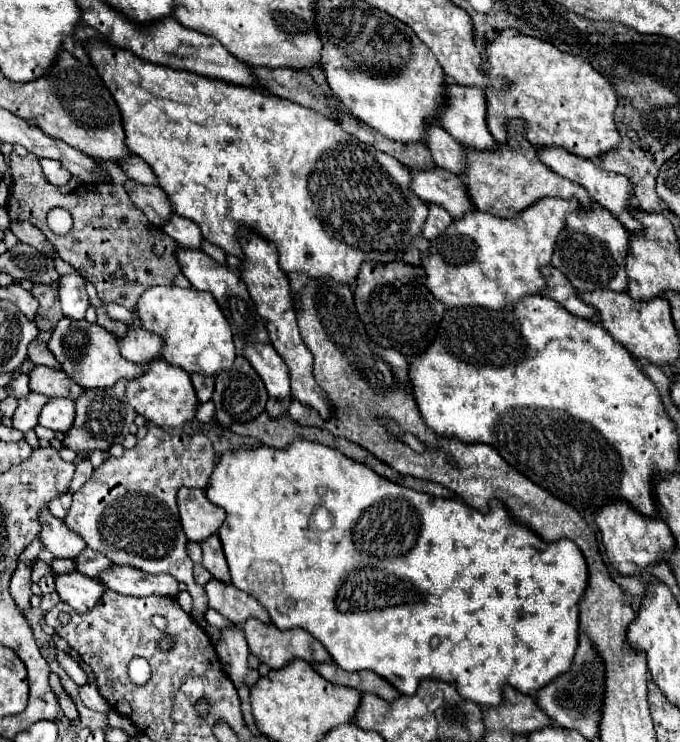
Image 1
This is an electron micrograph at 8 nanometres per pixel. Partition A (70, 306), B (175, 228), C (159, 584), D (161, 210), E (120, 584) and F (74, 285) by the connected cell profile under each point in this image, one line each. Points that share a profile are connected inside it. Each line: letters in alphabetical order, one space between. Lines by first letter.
A F
B
C E
D

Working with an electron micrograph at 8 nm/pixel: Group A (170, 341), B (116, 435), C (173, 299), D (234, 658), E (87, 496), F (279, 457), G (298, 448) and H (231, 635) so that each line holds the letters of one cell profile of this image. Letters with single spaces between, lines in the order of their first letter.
A C
B
D H
E
F G

